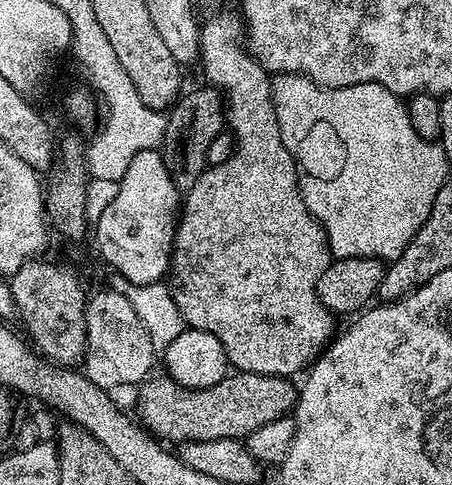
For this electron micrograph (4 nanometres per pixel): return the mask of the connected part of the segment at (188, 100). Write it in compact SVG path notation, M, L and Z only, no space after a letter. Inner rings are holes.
M215 86L203 87L196 88L193 92L185 91L166 116L162 155L173 182L181 190L192 188L194 182L198 182L206 167L204 159L207 147L226 128L226 108L222 103L220 89Z

